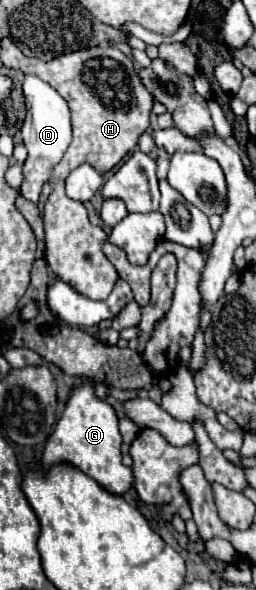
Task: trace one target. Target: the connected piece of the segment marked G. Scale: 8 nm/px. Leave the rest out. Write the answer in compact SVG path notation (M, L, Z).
M84 382L70 390L62 418L58 420L54 432L46 442L42 466L50 468L52 464L58 462L70 462L72 466L80 468L84 474L92 476L108 492L124 494L132 486L134 476L132 470L122 464L120 444L122 444L122 436L118 430L118 416L114 408L94 394L94 386L90 382Z

